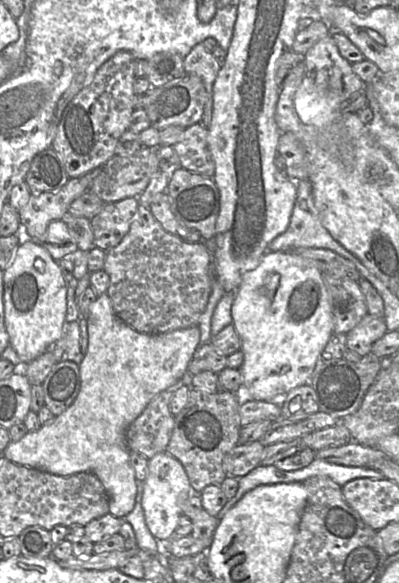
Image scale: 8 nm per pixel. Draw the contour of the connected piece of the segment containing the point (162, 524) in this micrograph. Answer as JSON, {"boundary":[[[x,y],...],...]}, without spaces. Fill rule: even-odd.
{"boundary":[[[161,452],[149,460],[148,475],[144,481],[142,507],[146,525],[158,541],[168,541],[173,538],[183,505],[192,492],[183,465],[168,452]]]}

